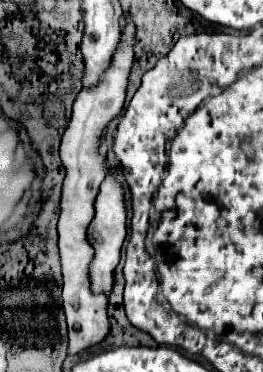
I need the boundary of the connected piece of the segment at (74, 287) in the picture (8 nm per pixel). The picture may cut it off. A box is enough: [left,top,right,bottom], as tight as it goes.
[58,17,136,355]

